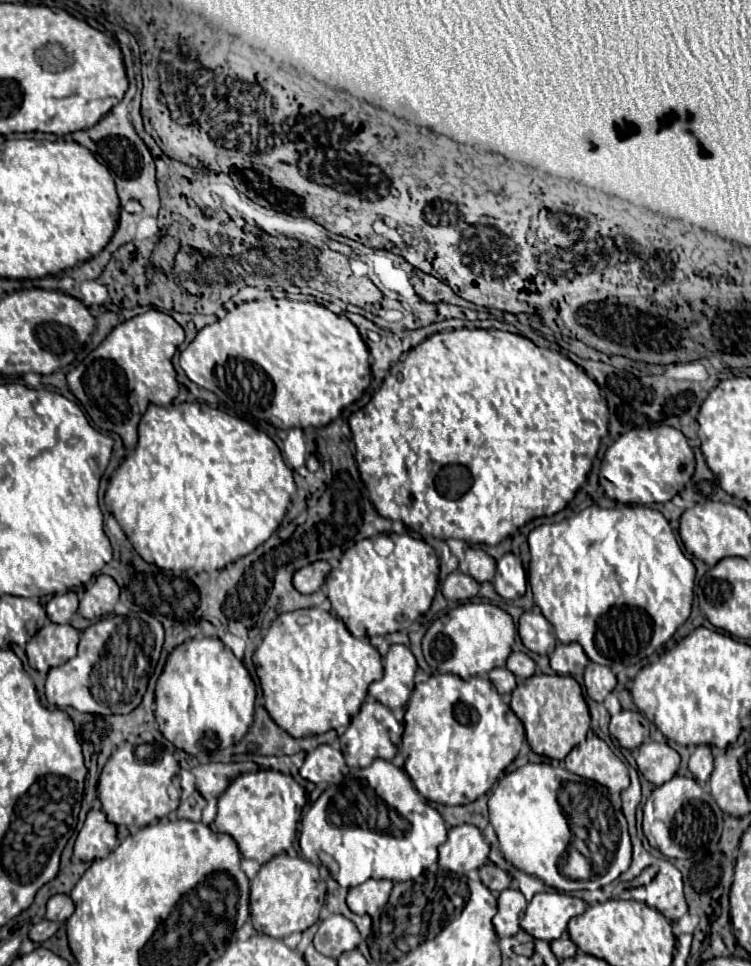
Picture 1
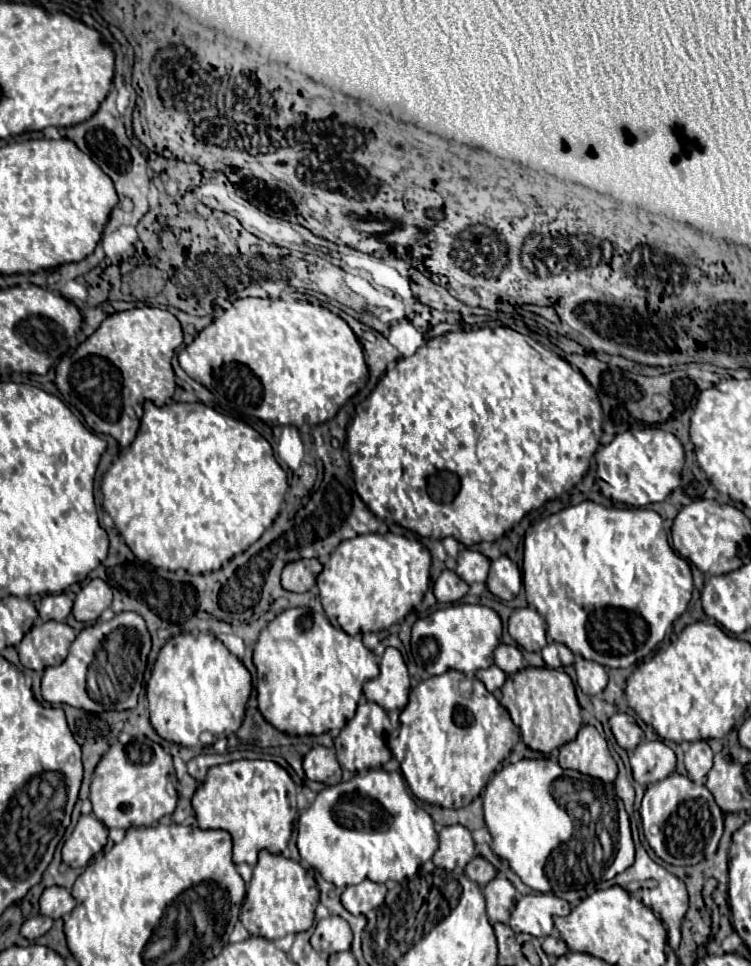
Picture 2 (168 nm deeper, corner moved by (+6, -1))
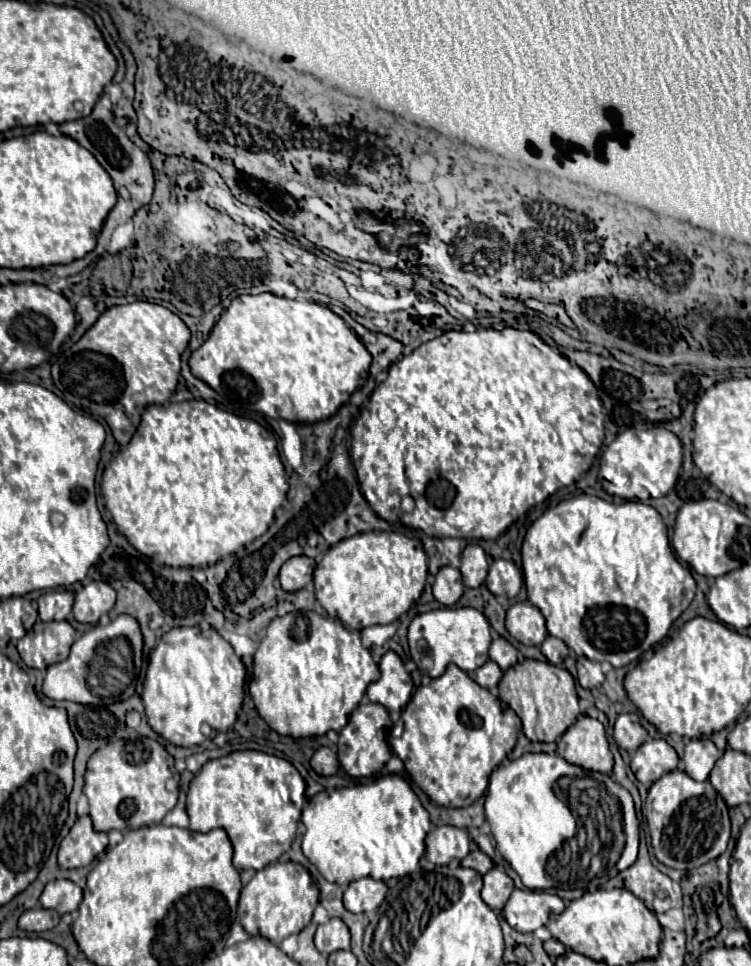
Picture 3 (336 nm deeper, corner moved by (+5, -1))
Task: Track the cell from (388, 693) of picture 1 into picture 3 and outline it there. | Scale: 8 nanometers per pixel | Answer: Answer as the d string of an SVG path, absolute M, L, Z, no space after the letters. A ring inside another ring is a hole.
M388 651L380 661L380 677L370 683L366 695L372 703L384 705L390 713L400 713L410 701L414 683L406 673L400 657Z

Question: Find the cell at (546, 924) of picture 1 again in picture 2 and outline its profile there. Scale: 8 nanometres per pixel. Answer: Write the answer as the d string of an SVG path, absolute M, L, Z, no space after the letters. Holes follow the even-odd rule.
M553 893L525 895L517 901L509 927L517 933L529 933L533 937L553 933L553 917L569 915L571 905L565 899L555 897Z

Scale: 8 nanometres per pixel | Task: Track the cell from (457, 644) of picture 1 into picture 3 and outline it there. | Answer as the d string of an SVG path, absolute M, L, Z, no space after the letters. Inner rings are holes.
M448 607L448 609L428 611L416 615L408 627L412 661L416 663L420 673L428 677L440 677L448 667L448 663L458 665L462 671L478 669L488 661L490 641L492 635L488 619L478 609L472 607Z

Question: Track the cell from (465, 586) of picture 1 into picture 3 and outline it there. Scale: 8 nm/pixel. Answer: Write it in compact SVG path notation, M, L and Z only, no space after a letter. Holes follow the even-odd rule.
M446 565L436 573L436 581L432 585L434 597L436 601L440 601L446 607L452 607L458 603L458 599L464 593L464 585L462 585L462 575L458 569Z

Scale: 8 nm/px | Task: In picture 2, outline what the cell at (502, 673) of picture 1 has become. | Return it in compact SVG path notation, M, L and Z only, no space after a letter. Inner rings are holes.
M491 665L491 667L487 667L487 669L477 671L475 677L481 679L481 681L485 683L485 687L487 687L491 693L497 691L497 689L501 689L503 683L505 683L505 679L507 679L507 675L505 675L497 665Z

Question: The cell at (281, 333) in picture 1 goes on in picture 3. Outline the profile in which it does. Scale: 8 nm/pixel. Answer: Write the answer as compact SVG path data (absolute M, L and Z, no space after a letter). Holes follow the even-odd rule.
M272 293L240 295L232 299L210 333L208 341L190 357L192 375L208 383L220 397L244 407L240 409L226 403L236 413L252 409L290 423L318 423L332 417L366 381L372 361L362 341L334 311L314 301L290 301Z

